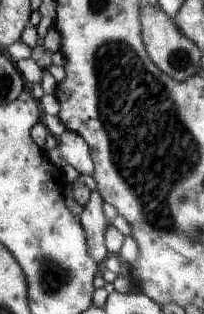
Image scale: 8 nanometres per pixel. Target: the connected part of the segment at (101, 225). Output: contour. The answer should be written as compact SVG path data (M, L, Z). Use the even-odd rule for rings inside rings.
M91 191L88 203L79 215L82 228L85 230L87 249L99 267L103 267L110 255L104 240L110 221L104 217L102 204L103 198L98 191Z

